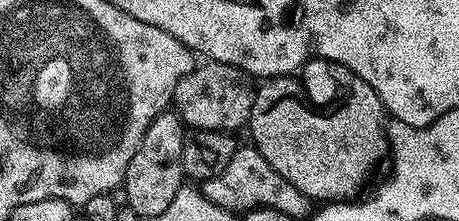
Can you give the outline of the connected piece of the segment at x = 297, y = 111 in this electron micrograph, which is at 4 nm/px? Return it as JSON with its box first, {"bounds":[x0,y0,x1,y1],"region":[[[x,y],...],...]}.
{"bounds":[248,58,387,202],"region":[[[311,58],[302,65],[297,75],[266,78],[257,85],[248,133],[253,147],[265,158],[276,174],[284,174],[296,190],[300,190],[314,202],[340,202],[350,198],[354,191],[370,176],[370,171],[387,155],[387,113],[380,98],[364,78],[352,74],[348,66],[340,66],[334,60]]]}

